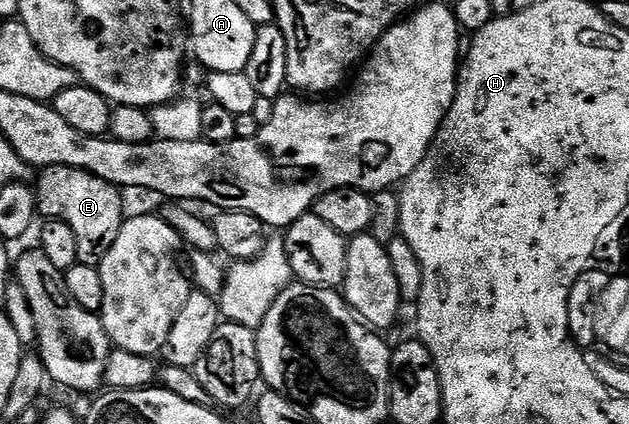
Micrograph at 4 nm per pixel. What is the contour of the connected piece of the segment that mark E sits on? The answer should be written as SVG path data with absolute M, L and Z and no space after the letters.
M47 167L39 175L42 176L36 186L37 214L46 221L64 221L76 236L79 263L97 267L122 228L123 192L114 184L75 167Z

